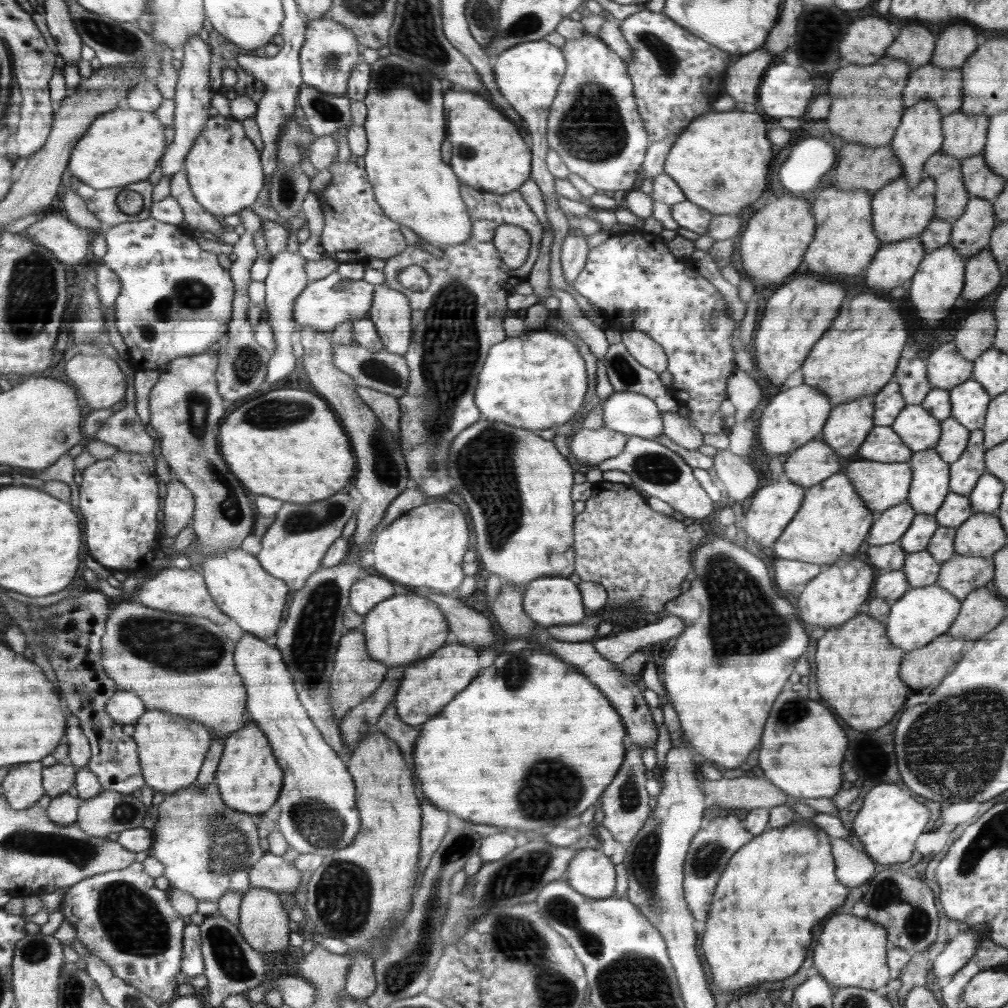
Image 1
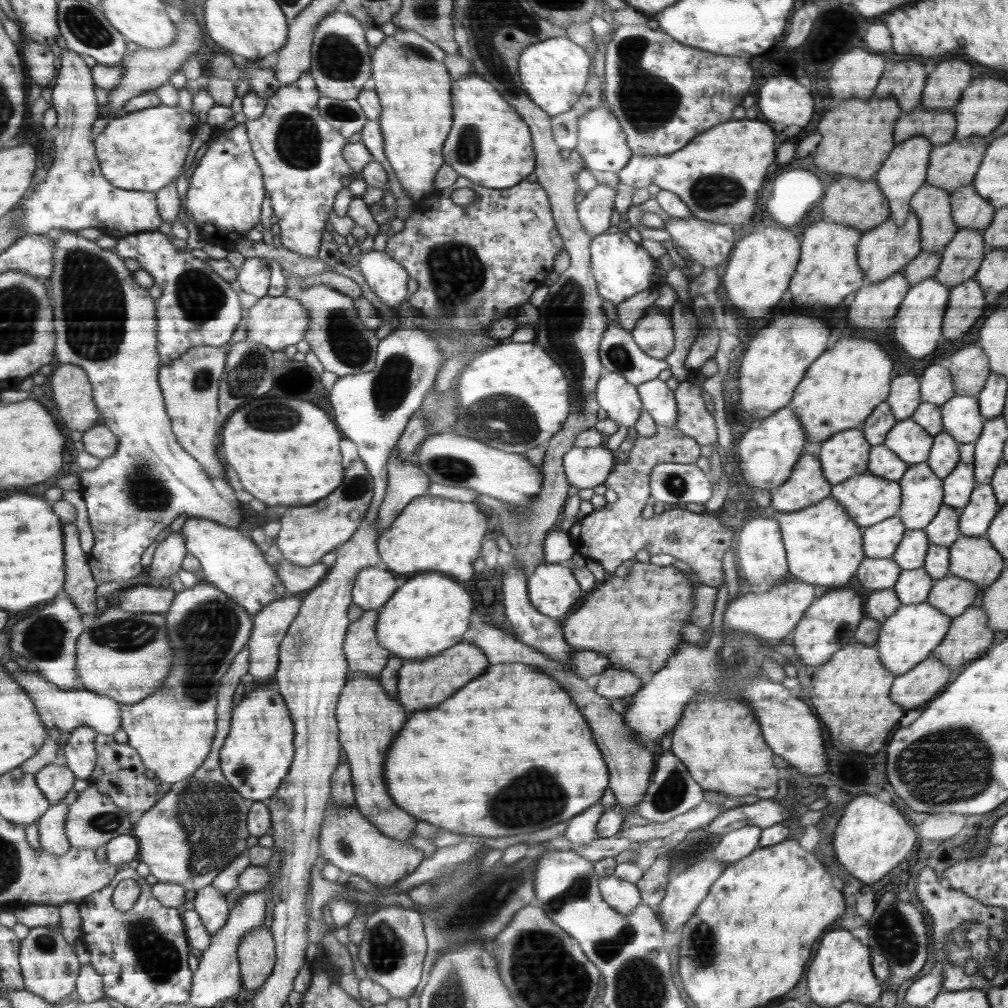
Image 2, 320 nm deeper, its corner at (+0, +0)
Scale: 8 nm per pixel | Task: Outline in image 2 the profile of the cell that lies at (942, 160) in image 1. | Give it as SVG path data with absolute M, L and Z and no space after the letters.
M928 182L913 196L912 211L921 220L922 249L924 252L939 252L939 254L942 254L945 246L952 242L953 236L960 230L953 220L952 204L952 194L950 192L946 192L944 188L938 188L937 185Z

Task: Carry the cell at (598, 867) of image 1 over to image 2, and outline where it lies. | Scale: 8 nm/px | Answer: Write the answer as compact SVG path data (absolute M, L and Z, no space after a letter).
M614 874L601 881L602 897L617 910L626 915L641 904L640 891L636 884L618 879Z

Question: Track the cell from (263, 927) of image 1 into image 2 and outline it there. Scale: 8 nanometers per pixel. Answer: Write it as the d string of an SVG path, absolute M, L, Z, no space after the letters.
M264 924L244 935L237 955L242 986L248 994L254 995L273 974L274 964L277 964L274 940Z

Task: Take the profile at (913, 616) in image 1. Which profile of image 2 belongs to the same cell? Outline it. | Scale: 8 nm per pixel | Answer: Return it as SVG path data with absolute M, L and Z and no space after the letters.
M926 601L920 604L901 605L881 624L881 631L876 642L876 647L880 652L880 660L896 676L906 674L918 663L928 659L932 652L940 646L952 626L952 622L952 616L942 612L941 609L934 608Z

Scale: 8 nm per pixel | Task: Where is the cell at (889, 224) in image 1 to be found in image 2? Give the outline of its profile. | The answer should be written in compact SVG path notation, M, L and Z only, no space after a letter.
M913 211L908 216L904 226L898 225L891 217L878 227L861 233L860 244L857 247L858 263L866 272L866 283L882 282L895 272L901 272L922 251L921 220Z

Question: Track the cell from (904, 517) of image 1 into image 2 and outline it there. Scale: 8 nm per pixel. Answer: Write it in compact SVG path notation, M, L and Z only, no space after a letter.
M897 514L868 527L865 533L865 553L868 558L891 558L904 538L906 526Z

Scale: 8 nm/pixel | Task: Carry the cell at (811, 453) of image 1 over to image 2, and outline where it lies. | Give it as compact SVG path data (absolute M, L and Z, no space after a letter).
M807 453L793 469L793 474L771 496L771 507L778 512L796 512L820 503L830 494L821 460Z

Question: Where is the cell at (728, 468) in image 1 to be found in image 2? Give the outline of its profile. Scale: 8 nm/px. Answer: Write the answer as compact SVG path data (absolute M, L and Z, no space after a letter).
M690 380L682 381L673 391L678 408L676 429L693 437L698 444L718 445L712 409L705 405L702 389Z

